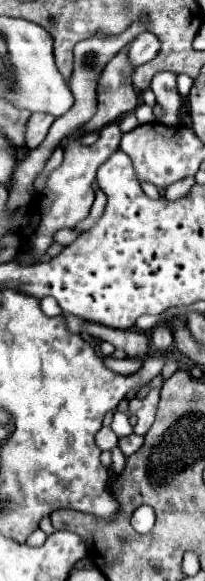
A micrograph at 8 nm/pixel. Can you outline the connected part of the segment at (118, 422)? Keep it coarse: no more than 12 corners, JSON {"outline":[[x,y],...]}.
{"outline":[[115,411],[111,429],[117,437],[131,435],[129,415]]}

